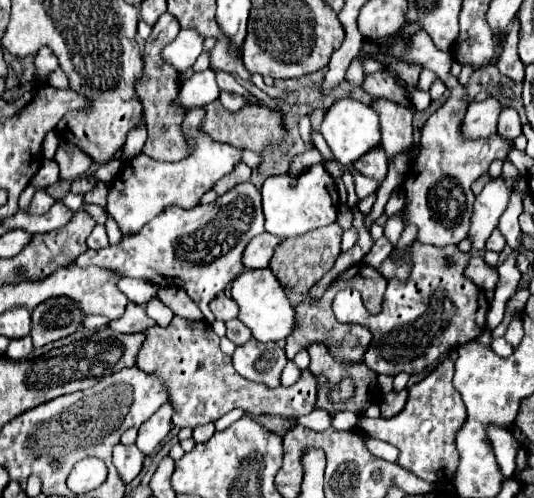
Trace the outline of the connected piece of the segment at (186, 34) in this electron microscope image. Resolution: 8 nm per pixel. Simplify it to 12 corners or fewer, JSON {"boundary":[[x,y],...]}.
{"boundary":[[181,30],[161,50],[175,70],[187,70],[203,52],[195,30]]}

